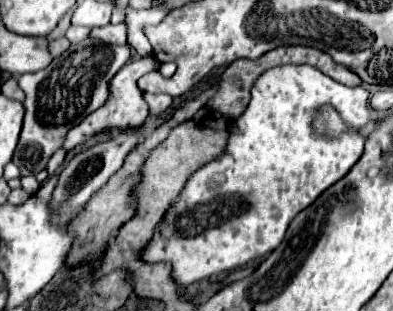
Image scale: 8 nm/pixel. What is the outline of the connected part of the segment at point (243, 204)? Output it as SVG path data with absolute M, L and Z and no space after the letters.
M280 65L268 69L264 77L256 79L250 95L246 111L234 119L232 131L228 129L226 151L192 173L176 201L168 207L164 219L156 225L150 245L140 251L140 259L146 263L170 263L172 279L182 287L208 279L210 275L234 271L272 253L284 239L290 221L312 205L330 185L342 179L360 159L366 141L362 135L344 133L338 139L326 139L312 133L310 121L320 105L334 105L340 117L352 127L362 127L374 117L370 93L364 87L346 87L310 65Z

